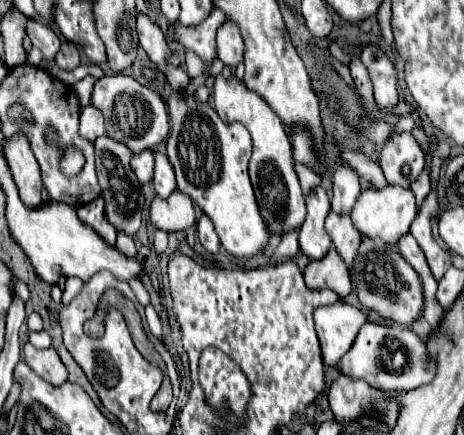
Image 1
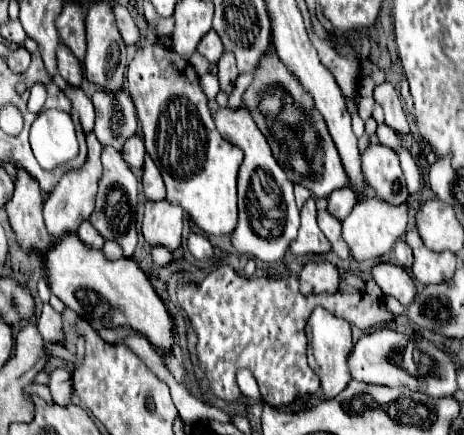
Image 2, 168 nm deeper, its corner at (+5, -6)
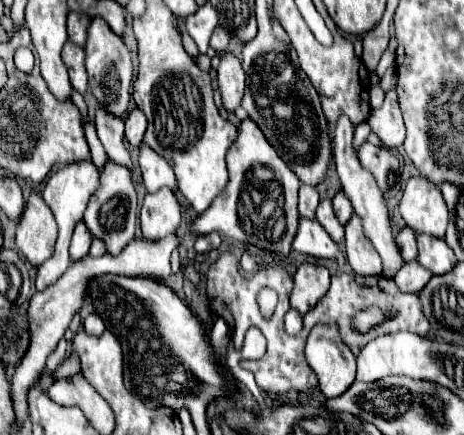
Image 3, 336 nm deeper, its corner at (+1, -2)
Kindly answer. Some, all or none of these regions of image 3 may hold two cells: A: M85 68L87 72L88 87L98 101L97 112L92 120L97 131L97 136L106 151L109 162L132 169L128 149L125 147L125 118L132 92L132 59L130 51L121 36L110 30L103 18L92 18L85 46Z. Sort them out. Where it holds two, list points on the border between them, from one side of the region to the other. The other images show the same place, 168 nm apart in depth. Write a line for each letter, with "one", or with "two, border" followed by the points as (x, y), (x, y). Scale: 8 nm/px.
A: two, border (98, 106), (109, 114), (123, 118)

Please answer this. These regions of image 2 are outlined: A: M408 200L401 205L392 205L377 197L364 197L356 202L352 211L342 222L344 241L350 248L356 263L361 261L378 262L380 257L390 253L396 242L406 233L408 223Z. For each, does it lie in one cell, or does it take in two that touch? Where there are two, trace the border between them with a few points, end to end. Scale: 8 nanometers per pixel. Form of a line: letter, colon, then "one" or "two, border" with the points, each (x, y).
A: one

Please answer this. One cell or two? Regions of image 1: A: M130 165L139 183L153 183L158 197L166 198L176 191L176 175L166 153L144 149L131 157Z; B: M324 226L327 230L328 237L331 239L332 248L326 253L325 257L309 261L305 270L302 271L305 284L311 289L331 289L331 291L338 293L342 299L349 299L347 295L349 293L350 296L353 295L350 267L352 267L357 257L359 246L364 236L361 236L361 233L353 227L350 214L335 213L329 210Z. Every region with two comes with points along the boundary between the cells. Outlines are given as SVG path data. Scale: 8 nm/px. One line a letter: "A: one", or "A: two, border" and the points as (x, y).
A: two, border (154, 152), (153, 167), (152, 181)
B: two, border (332, 248), (341, 258), (349, 268)

